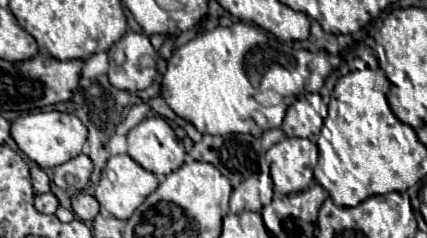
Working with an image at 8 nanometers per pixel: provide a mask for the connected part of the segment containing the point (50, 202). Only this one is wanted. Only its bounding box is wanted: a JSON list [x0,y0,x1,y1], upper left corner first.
[34,193,58,213]

